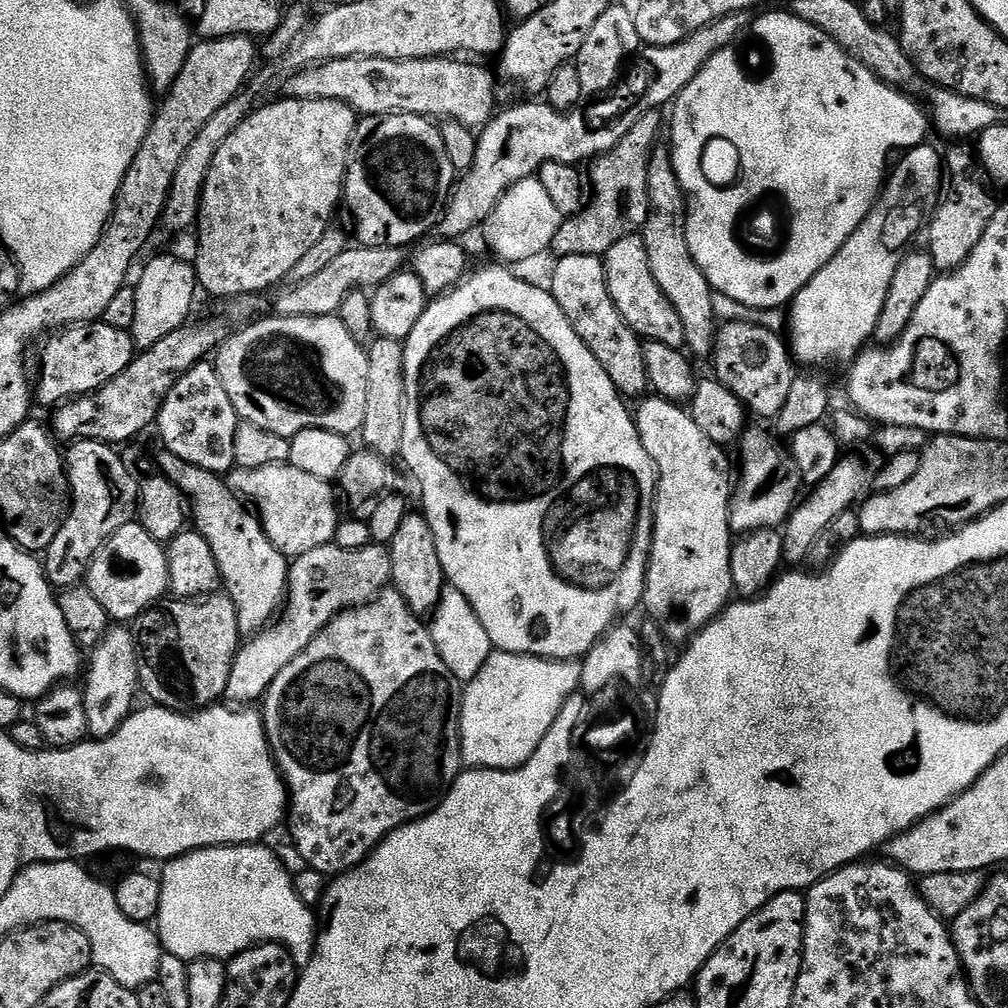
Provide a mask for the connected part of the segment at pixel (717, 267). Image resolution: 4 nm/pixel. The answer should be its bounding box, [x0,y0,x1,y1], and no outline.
[670,10,930,309]

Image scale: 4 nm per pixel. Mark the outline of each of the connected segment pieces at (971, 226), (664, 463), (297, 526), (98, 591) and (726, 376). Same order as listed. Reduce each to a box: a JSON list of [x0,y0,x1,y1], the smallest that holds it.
[[926,146,998,274],[634,394,734,642],[226,462,338,558],[86,522,169,621],[710,320,794,422]]

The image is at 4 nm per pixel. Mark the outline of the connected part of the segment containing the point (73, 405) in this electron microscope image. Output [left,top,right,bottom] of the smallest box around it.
[50,320,230,446]

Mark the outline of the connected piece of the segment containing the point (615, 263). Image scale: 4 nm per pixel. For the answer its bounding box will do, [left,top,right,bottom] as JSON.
[602,234,683,349]

